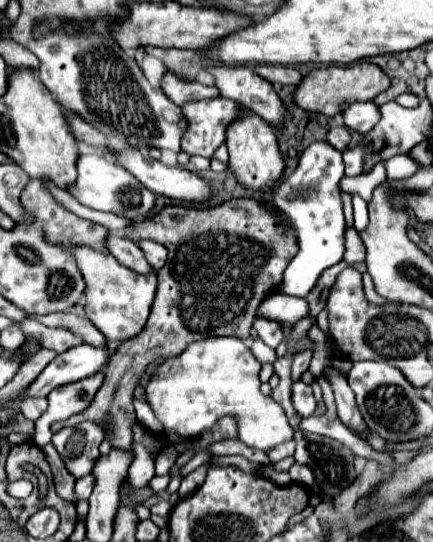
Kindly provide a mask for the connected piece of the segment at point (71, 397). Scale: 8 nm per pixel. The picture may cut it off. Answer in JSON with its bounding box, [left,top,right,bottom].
[35,373,103,447]

